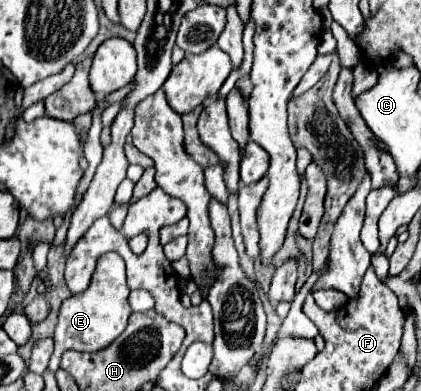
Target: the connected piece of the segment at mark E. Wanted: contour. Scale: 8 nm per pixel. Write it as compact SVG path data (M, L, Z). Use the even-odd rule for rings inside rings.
M117 253L101 255L87 291L81 291L79 295L71 295L61 303L59 321L57 321L55 335L53 335L55 351L51 355L47 371L55 373L59 369L61 353L67 349L99 351L99 349L107 347L115 337L119 337L125 331L127 319L131 315L131 307L127 303L127 297L129 297L129 287L125 283L123 259Z

